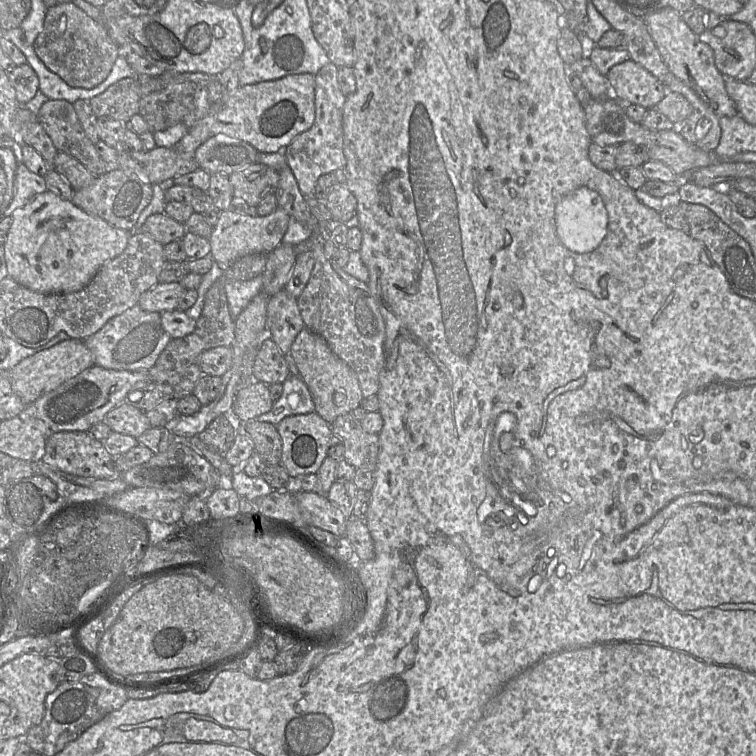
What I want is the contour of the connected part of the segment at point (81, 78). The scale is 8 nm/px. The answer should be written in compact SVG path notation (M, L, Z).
M72 2L48 7L43 30L34 42L39 59L69 86L91 89L101 84L122 49L111 39L102 21L94 20Z

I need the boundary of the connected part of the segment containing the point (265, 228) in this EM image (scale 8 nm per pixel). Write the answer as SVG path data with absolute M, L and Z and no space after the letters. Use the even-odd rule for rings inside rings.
M279 206L274 212L266 216L241 214L232 208L222 211L209 238L210 255L219 267L226 271L244 256L259 253L268 254L282 243L283 236L288 228L289 218L288 213Z

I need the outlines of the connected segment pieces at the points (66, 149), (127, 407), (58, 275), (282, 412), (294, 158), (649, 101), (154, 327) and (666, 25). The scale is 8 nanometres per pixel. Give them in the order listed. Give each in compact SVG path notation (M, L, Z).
M48 99L37 115L39 123L58 151L76 158L95 176L110 170L87 137L72 103Z
M125 402L109 411L103 421L112 431L135 438L152 428L145 412Z
M49 190L15 209L11 217L12 225L3 245L8 276L20 285L43 294L71 293L86 287L103 264L125 250L132 234L86 213L72 201L64 200Z
M289 376L282 385L283 393L277 401L274 401L272 409L254 420L276 426L287 416L315 412L309 388L300 376Z
M329 62L315 74L315 120L306 131L298 134L285 148L286 162L298 183L299 190L306 196L314 196L318 178L326 173L346 166L343 151L343 108L346 96L338 82L338 67Z
M629 59L610 68L606 75L613 96L624 104L655 108L668 90L648 70Z
M135 305L110 319L84 342L93 354L95 365L112 370L148 371L171 340L162 326L161 313L148 312Z
M665 8L642 19L669 71L691 88L719 117L737 115L735 103L727 93L723 74L715 65L713 50L689 28L681 14Z

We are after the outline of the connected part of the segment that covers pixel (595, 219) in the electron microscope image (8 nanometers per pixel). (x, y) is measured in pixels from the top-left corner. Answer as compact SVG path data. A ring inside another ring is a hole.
M586 186L567 194L555 207L555 225L567 250L580 254L594 251L605 238L608 229L608 213L601 196Z

